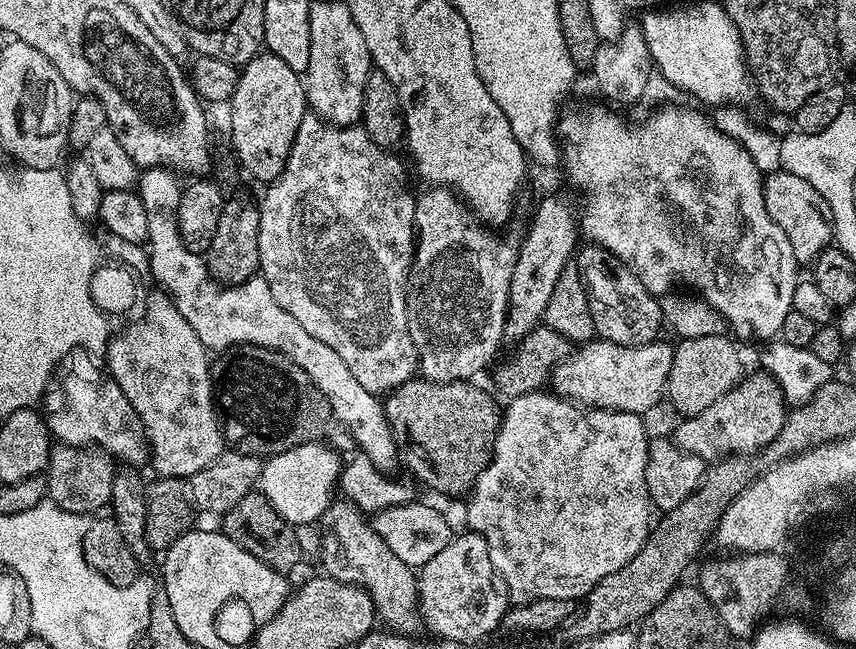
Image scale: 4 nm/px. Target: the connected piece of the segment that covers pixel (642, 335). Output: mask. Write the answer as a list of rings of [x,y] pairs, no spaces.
[[[588,242],[577,251],[575,267],[579,268],[588,289],[588,305],[594,318],[596,336],[618,346],[646,346],[657,339],[660,328],[665,327],[660,301],[652,296],[642,282],[617,256],[602,246]]]

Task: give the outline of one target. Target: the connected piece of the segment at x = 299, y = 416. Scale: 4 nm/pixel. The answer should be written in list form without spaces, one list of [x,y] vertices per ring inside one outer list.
[[[237,344],[219,353],[210,367],[212,394],[222,417],[224,439],[235,451],[267,458],[327,437],[334,420],[330,402],[294,361],[275,348]]]

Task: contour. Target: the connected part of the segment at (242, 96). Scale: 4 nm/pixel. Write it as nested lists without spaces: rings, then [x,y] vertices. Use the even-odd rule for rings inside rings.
[[[264,50],[249,64],[239,69],[240,81],[230,101],[232,113],[228,124],[232,127],[232,148],[240,164],[256,180],[277,180],[290,158],[298,126],[309,111],[308,93],[304,90],[301,73],[290,70],[282,58]]]

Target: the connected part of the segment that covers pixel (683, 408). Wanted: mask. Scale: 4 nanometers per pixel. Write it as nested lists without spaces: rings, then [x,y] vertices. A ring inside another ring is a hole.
[[[727,335],[681,339],[680,345],[677,343],[673,347],[666,400],[681,412],[679,414],[681,417],[702,414],[706,406],[714,406],[714,402],[718,402],[722,394],[726,394],[741,381],[742,372],[740,372],[740,352],[736,349],[737,341],[728,339]]]

